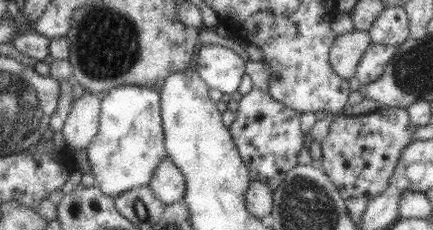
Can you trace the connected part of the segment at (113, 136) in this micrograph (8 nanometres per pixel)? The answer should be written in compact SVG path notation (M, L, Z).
M121 85L106 93L102 99L100 131L87 153L95 184L103 193L117 199L125 191L148 185L166 157L160 95L137 85Z

